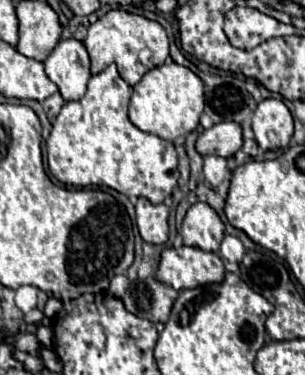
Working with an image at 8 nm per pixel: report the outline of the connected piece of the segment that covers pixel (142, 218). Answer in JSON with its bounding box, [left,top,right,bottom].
[136,197,168,245]

